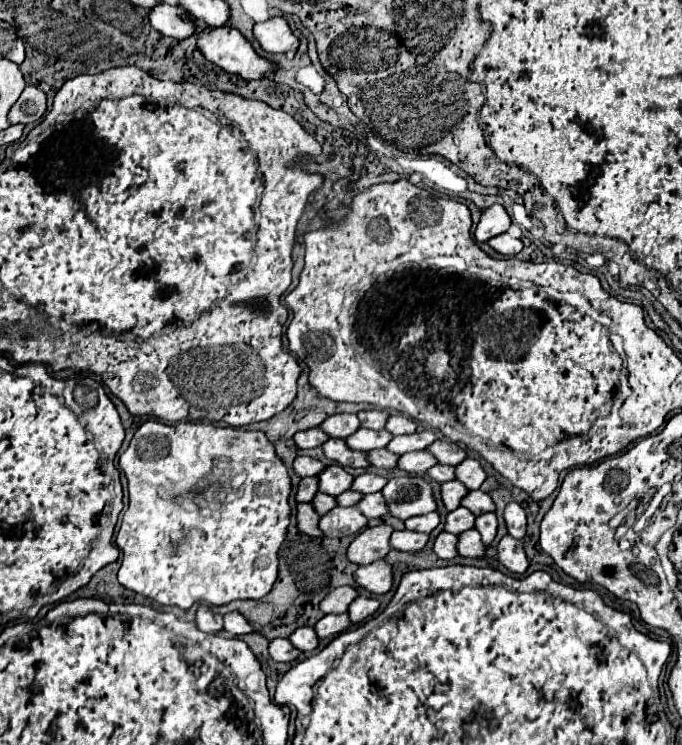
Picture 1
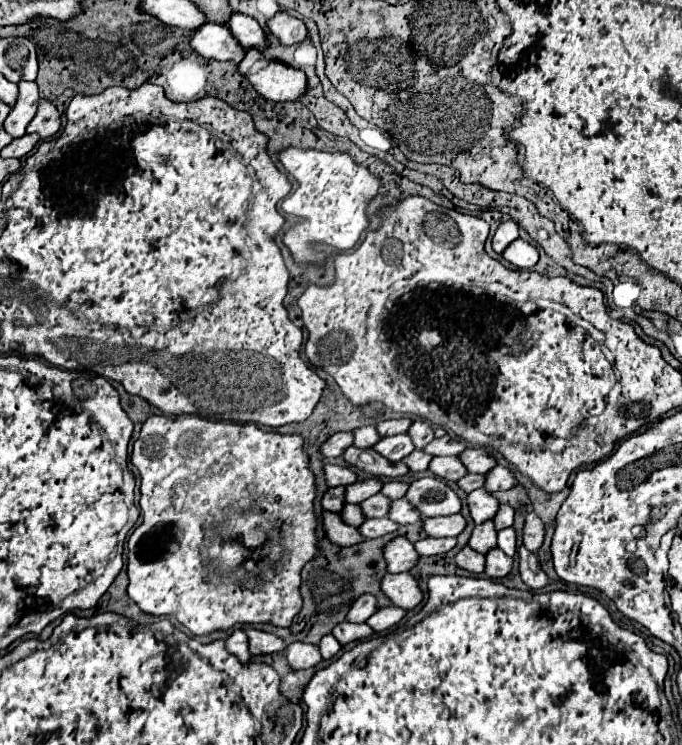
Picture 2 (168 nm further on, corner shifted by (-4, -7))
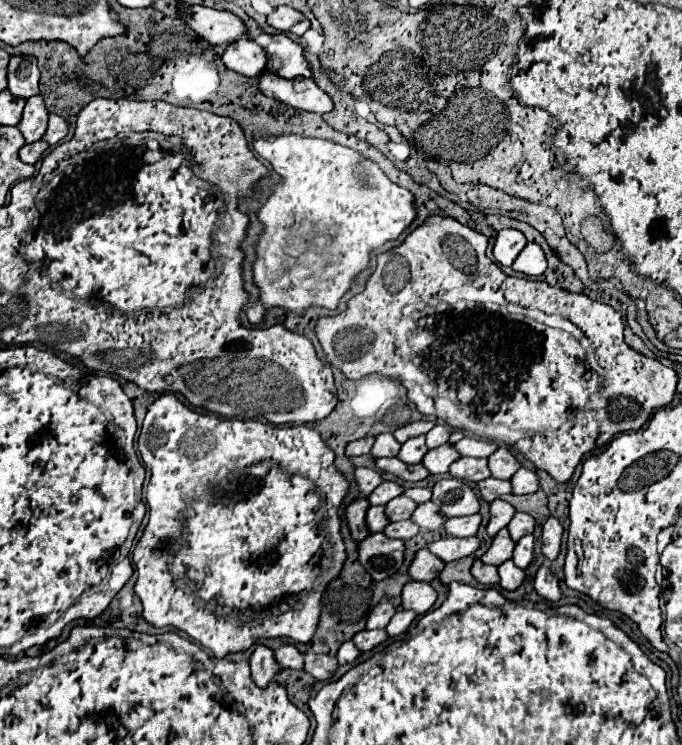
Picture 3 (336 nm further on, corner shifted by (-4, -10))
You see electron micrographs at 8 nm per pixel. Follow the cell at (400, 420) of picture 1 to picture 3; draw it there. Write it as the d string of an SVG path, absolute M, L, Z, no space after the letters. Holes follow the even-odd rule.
M436 424L430 432L426 432L426 446L428 448L438 448L448 442L450 436L450 426L446 424Z

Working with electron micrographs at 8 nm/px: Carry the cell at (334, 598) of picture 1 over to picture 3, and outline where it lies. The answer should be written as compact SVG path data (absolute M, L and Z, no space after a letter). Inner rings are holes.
M382 600L380 604L376 604L376 606L370 610L370 614L368 614L368 618L366 618L366 628L368 628L368 630L372 630L372 628L384 628L394 612L396 612L394 606L392 606L388 600Z

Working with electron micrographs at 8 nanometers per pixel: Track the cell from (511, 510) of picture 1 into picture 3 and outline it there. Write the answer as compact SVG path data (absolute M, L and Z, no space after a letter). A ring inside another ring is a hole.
M548 518L542 524L542 554L548 560L554 560L560 552L560 540L562 540L562 524L556 518Z

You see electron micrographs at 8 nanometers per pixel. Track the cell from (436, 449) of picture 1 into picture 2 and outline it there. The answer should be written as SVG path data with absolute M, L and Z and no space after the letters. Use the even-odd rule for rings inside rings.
M470 447L460 455L460 459L470 473L480 473L480 475L486 475L490 469L494 469L494 465L498 465L496 457L492 457L484 447Z

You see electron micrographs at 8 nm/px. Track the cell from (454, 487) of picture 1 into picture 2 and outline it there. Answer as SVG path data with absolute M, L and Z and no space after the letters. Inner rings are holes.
M478 489L468 495L468 507L470 507L472 519L476 525L480 525L484 521L492 521L494 513L498 511L498 505L500 505L500 501L486 489Z

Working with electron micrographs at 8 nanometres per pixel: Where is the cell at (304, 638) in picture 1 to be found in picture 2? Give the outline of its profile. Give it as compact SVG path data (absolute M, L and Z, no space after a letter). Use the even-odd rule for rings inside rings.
M326 635L322 641L320 641L320 653L322 653L322 659L334 659L336 653L342 649L342 645L336 641L334 635Z

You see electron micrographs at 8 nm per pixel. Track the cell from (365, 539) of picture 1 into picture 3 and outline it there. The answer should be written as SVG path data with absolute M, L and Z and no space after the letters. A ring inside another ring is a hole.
M426 548L418 550L408 566L408 574L412 580L422 580L422 582L430 582L438 576L438 572L444 568L444 562L438 560L432 552L428 552Z

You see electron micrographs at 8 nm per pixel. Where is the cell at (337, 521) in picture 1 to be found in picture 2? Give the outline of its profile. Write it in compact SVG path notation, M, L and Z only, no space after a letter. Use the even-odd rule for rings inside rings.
M366 519L364 525L360 525L360 533L366 537L366 539L376 539L376 537L382 537L386 533L392 533L392 531L398 531L398 523L394 523L392 519Z

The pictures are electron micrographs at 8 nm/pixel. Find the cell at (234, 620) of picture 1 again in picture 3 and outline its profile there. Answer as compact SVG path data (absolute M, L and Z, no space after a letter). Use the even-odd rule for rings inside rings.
M282 644L280 648L274 650L274 658L282 668L292 668L292 670L302 670L302 654L292 646L292 644Z

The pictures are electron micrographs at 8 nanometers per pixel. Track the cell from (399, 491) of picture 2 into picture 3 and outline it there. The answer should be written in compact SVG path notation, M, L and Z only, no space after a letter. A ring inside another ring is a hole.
M408 488L408 490L404 490L404 496L408 496L408 498L412 498L414 502L428 502L430 500L430 490L426 490L426 488Z

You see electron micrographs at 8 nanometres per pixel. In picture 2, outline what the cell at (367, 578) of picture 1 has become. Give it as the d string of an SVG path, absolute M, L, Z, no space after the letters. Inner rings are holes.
M386 573L386 577L382 579L382 591L390 597L396 607L402 609L414 609L422 601L422 589L410 573Z

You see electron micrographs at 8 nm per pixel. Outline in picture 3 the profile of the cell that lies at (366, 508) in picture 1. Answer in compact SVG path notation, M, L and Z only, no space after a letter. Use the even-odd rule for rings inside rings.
M432 502L418 504L416 510L414 510L414 514L410 516L410 520L414 524L418 524L420 530L438 530L446 522L446 518L438 512L438 506L434 506Z

